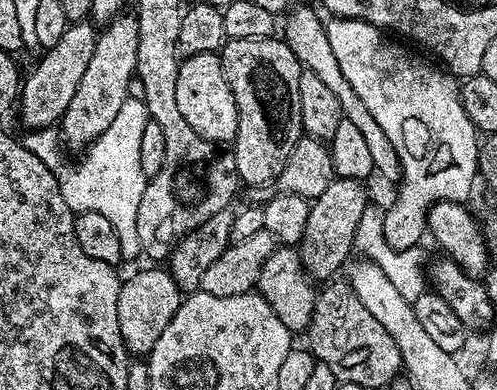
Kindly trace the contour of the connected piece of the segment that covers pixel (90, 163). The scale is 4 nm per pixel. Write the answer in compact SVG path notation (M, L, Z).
M128 97L125 105L121 105L121 113L117 113L117 117L113 117L113 125L109 125L109 129L105 129L105 133L101 133L101 137L97 137L94 143L82 152L83 160L75 164L67 163L66 157L63 156L61 135L55 127L28 130L27 136L22 136L21 139L25 149L29 149L29 153L41 157L41 161L45 161L47 168L57 177L61 197L65 197L65 205L69 205L71 211L101 213L101 217L107 218L113 224L113 229L117 229L117 241L121 241L121 253L124 260L127 261L140 258L141 255L137 237L137 208L141 205L141 193L145 193L147 188L148 176L144 175L141 169L141 132L145 129L148 121L147 105L142 98Z

